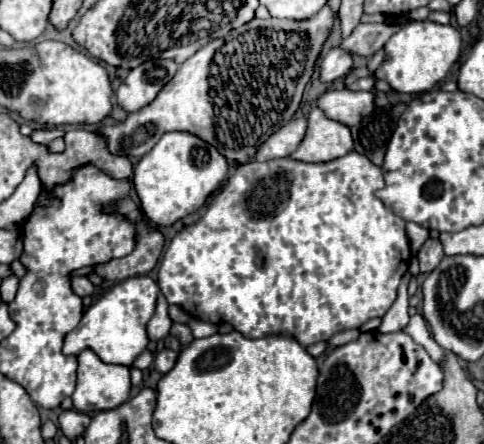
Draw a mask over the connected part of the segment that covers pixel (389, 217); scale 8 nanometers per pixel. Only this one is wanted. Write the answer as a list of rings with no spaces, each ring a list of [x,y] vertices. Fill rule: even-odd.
[[[349,151],[347,155],[327,161],[327,163],[303,163],[303,161],[285,157],[285,159],[271,159],[265,163],[251,161],[251,163],[239,165],[237,171],[219,189],[215,199],[207,207],[205,215],[193,225],[183,227],[173,237],[159,267],[159,279],[157,279],[159,289],[165,295],[169,305],[179,305],[191,317],[207,321],[207,323],[231,323],[239,333],[253,339],[265,337],[271,333],[283,333],[283,335],[295,337],[303,347],[309,347],[317,341],[331,339],[339,331],[359,329],[365,321],[373,317],[383,317],[387,309],[393,305],[397,297],[397,285],[403,273],[409,269],[409,259],[411,259],[409,239],[405,235],[405,221],[397,217],[389,207],[385,207],[381,199],[375,197],[375,191],[381,189],[383,185],[385,183],[383,183],[381,167],[373,165],[365,155],[357,151]]]

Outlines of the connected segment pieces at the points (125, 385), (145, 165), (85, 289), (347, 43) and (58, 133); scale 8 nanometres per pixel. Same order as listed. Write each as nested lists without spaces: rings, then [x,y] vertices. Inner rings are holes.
[[[91,349],[79,353],[79,369],[77,369],[77,387],[71,395],[73,407],[81,413],[99,413],[107,409],[115,409],[129,399],[131,393],[131,377],[129,367],[125,365],[109,365],[103,363]]]
[[[165,133],[159,143],[141,157],[133,173],[133,187],[143,213],[159,227],[173,225],[185,215],[197,211],[207,197],[223,183],[227,175],[225,157],[209,143],[191,133]]]
[[[73,275],[73,277],[71,277],[71,289],[73,289],[73,293],[79,295],[79,297],[91,295],[91,293],[95,291],[95,287],[91,285],[91,281],[89,281],[87,277],[83,277],[83,275]]]
[[[359,23],[357,29],[353,31],[351,37],[343,39],[339,43],[341,49],[349,51],[351,55],[361,55],[361,57],[373,57],[385,41],[395,33],[395,25],[385,25],[385,23]]]
[[[58,128],[39,129],[31,133],[31,139],[33,139],[35,143],[41,143],[41,145],[49,145],[51,141],[59,137],[64,137],[64,135],[65,131],[61,131],[61,129]]]

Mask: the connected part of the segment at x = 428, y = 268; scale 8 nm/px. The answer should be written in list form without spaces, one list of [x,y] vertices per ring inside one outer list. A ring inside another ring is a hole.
[[[427,239],[425,245],[421,247],[417,259],[419,259],[419,267],[421,267],[421,273],[431,273],[439,261],[443,259],[443,249],[441,249],[441,243],[439,239]]]

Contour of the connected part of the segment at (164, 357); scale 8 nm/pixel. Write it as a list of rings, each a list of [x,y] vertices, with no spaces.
[[[161,349],[157,355],[155,355],[155,369],[159,371],[159,373],[169,373],[171,369],[173,369],[173,365],[175,365],[175,361],[177,361],[177,353],[175,351],[171,351],[171,349]]]

